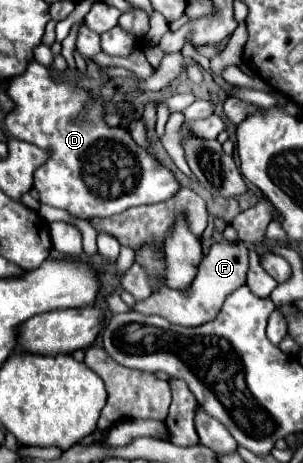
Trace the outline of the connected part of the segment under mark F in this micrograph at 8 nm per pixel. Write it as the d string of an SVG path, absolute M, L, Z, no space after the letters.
M239 242L239 244L213 244L199 266L193 286L187 292L179 292L169 286L163 286L157 292L153 292L147 300L135 302L133 310L143 312L143 314L159 314L159 316L171 320L171 324L181 324L181 326L199 326L203 322L213 320L219 314L219 308L223 306L225 298L231 292L235 292L239 286L245 284L247 266L249 266L247 252L249 250L243 242Z

